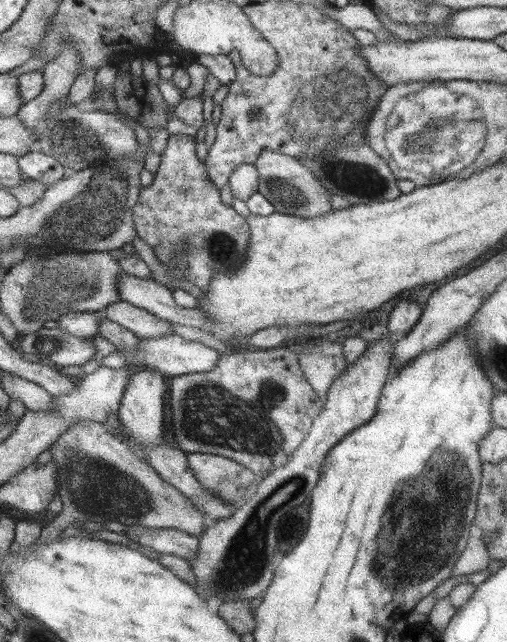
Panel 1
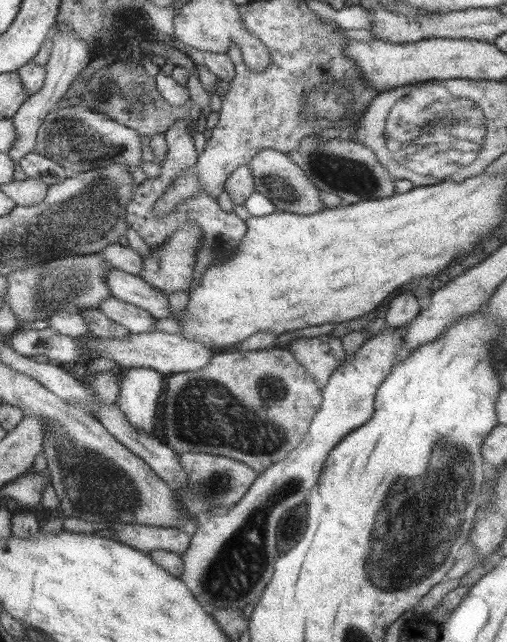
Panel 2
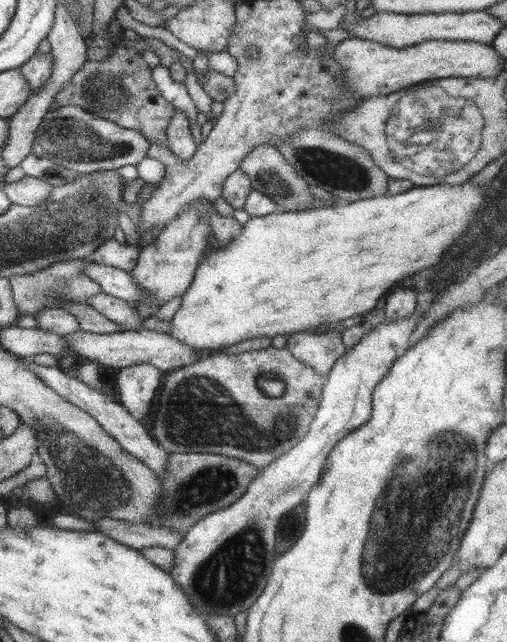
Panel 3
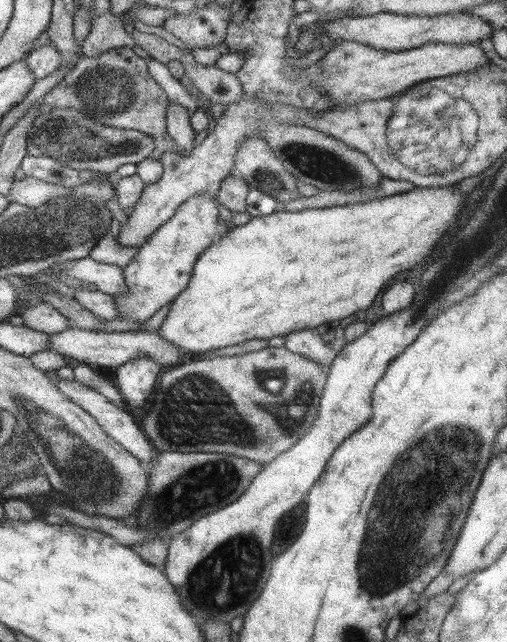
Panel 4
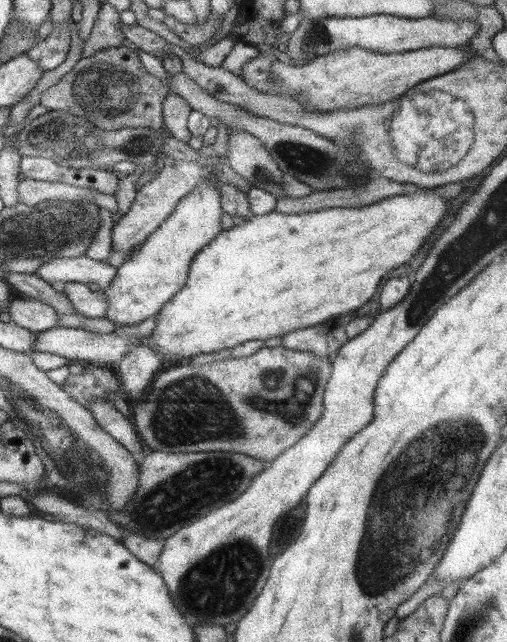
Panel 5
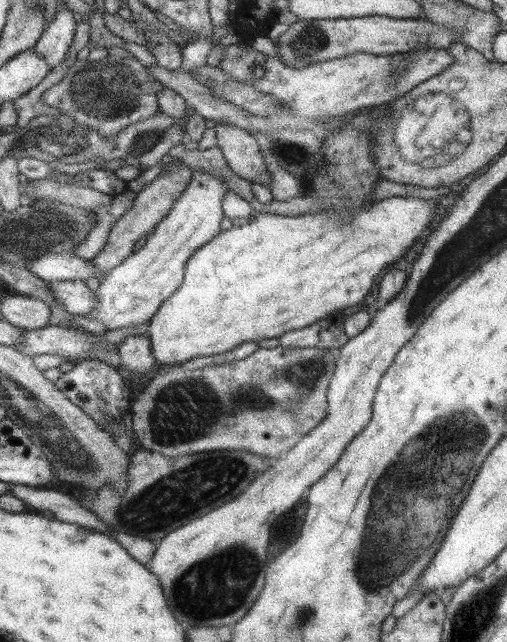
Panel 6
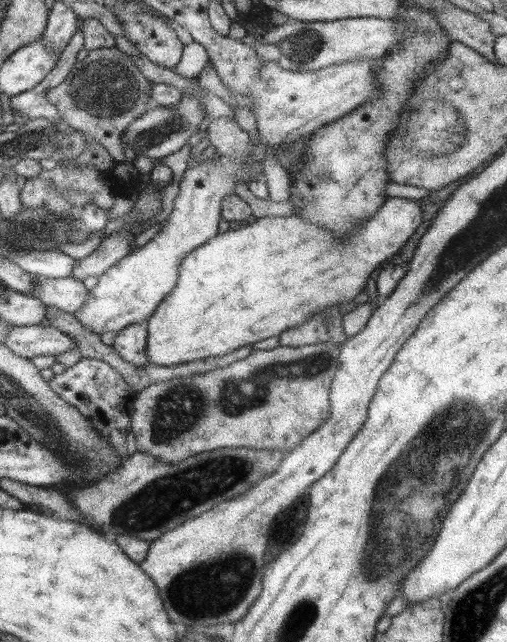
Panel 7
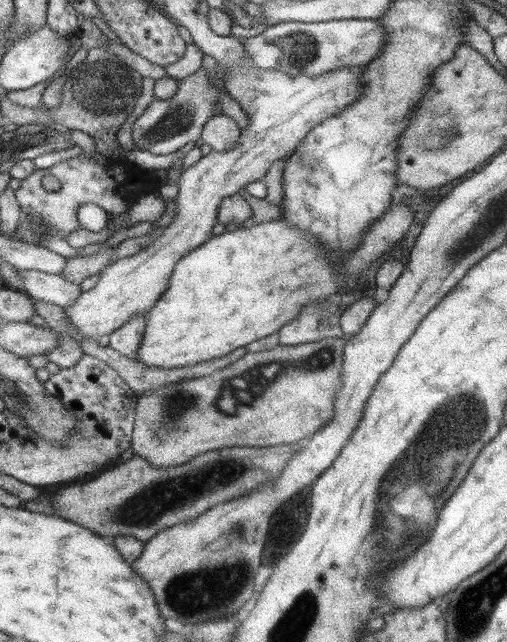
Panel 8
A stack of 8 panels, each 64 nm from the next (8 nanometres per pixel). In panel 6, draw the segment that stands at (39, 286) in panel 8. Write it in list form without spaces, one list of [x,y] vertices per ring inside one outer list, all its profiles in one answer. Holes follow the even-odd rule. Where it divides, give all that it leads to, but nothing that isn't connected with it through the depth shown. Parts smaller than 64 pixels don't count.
[[[83,280],[48,282],[48,287],[54,293],[57,304],[64,306],[71,315],[88,315],[99,304],[94,285]]]

